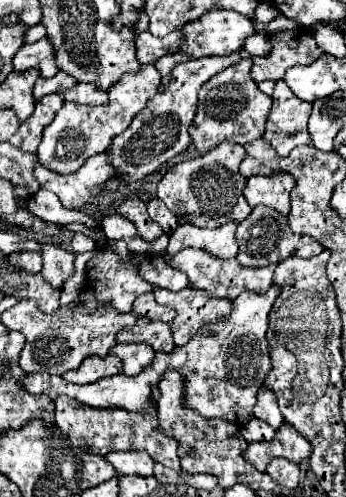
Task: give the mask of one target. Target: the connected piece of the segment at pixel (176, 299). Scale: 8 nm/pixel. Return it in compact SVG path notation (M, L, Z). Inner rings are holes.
M154 287L152 293L160 305L166 305L178 313L174 321L170 321L176 345L186 345L200 327L226 317L232 305L226 299L212 299L206 291L198 291L192 287L186 287L178 293L164 293L164 289Z

